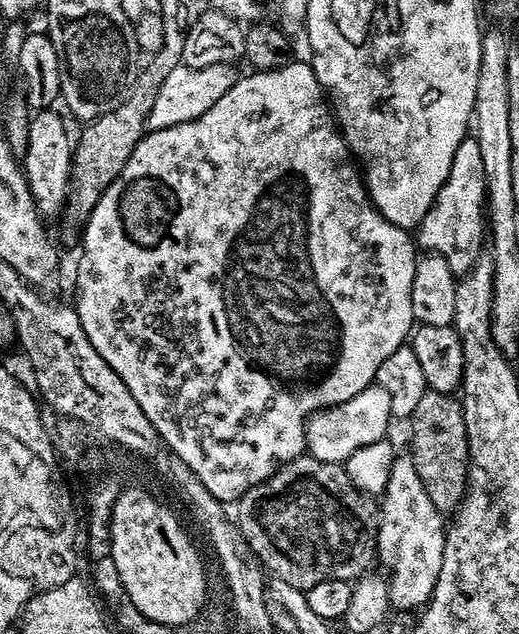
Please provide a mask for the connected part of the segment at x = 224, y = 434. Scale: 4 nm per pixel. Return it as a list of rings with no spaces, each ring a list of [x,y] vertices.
[[[294,60],[278,70],[257,70],[249,73],[253,74],[247,75],[246,78],[245,75],[238,77],[237,83],[227,92],[223,92],[223,96],[219,96],[219,100],[215,100],[215,104],[211,104],[211,108],[207,108],[207,112],[203,112],[203,116],[199,116],[195,120],[187,120],[178,126],[168,126],[162,130],[149,130],[146,133],[135,148],[131,160],[123,168],[121,175],[106,188],[101,199],[95,204],[88,222],[85,223],[83,227],[85,247],[81,250],[81,263],[77,266],[78,294],[75,309],[83,324],[83,332],[87,336],[87,340],[91,340],[95,352],[99,352],[99,356],[103,356],[103,360],[107,360],[107,364],[117,373],[119,380],[123,380],[123,384],[127,384],[127,392],[131,392],[131,396],[135,396],[135,404],[139,404],[139,408],[143,408],[147,419],[150,420],[155,432],[167,447],[168,453],[183,460],[183,464],[187,464],[188,468],[191,468],[191,472],[203,482],[207,492],[211,492],[211,496],[224,504],[236,503],[238,498],[260,485],[261,482],[266,482],[288,462],[302,457],[307,450],[305,423],[313,415],[318,414],[321,410],[329,410],[332,406],[339,406],[347,400],[351,400],[351,396],[363,392],[363,388],[374,385],[379,368],[387,360],[387,356],[391,356],[391,352],[406,345],[407,339],[414,329],[411,290],[415,284],[415,268],[419,261],[419,250],[415,245],[414,235],[401,226],[391,224],[391,220],[384,218],[373,207],[373,202],[369,199],[369,192],[365,188],[362,171],[345,142],[345,135],[335,125],[334,111],[315,76],[312,65],[308,61]]]

